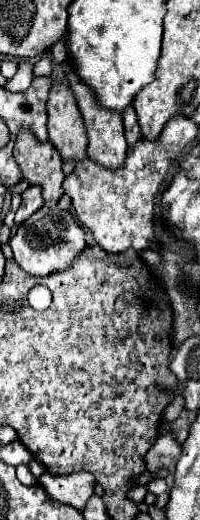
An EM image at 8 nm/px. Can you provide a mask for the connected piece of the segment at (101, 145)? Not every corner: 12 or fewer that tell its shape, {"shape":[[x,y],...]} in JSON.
{"shape":[[68,76],[88,132],[88,158],[120,168],[126,160],[122,116],[96,104]]}

